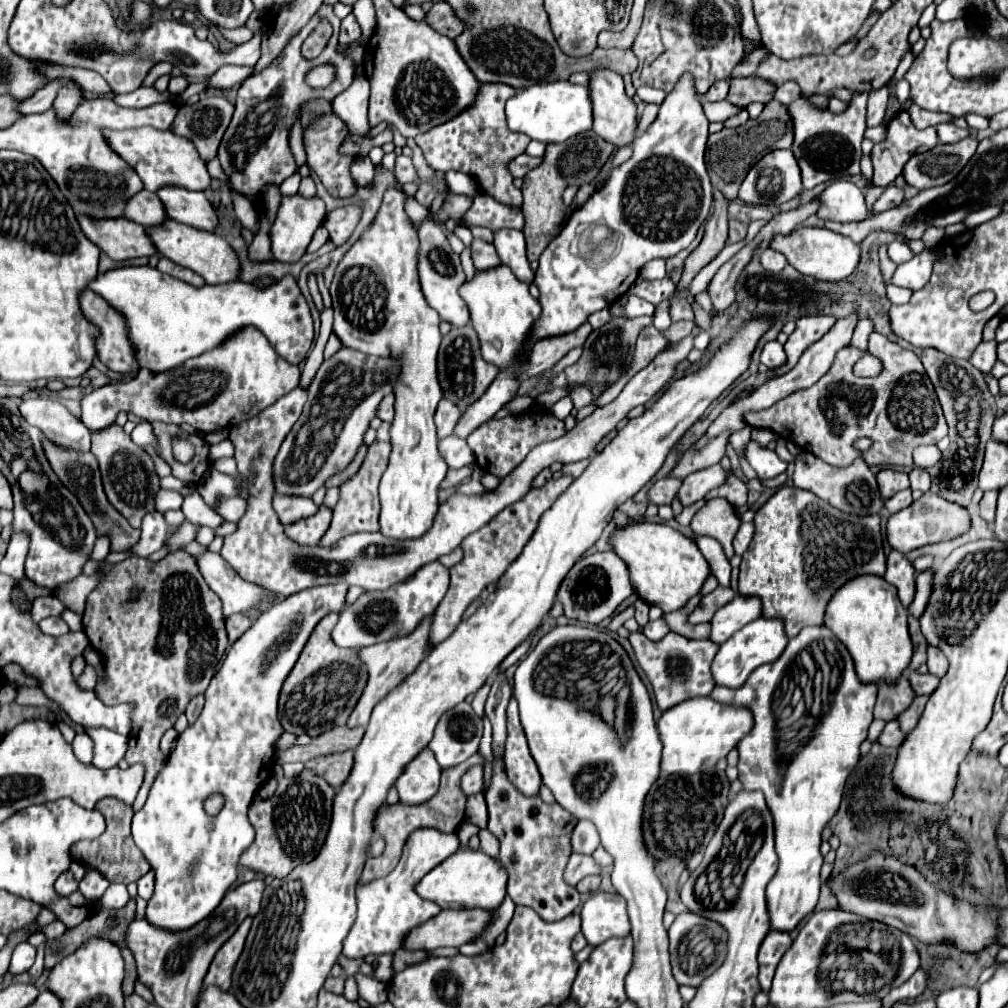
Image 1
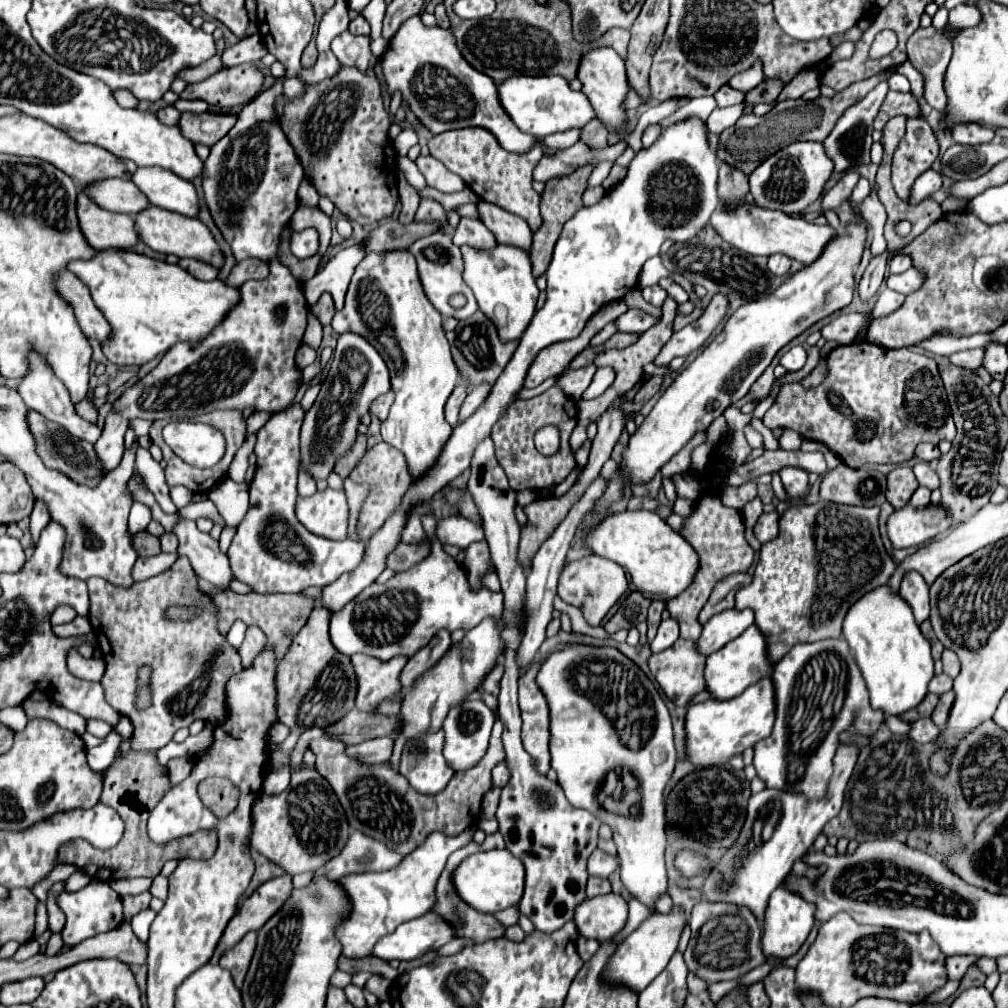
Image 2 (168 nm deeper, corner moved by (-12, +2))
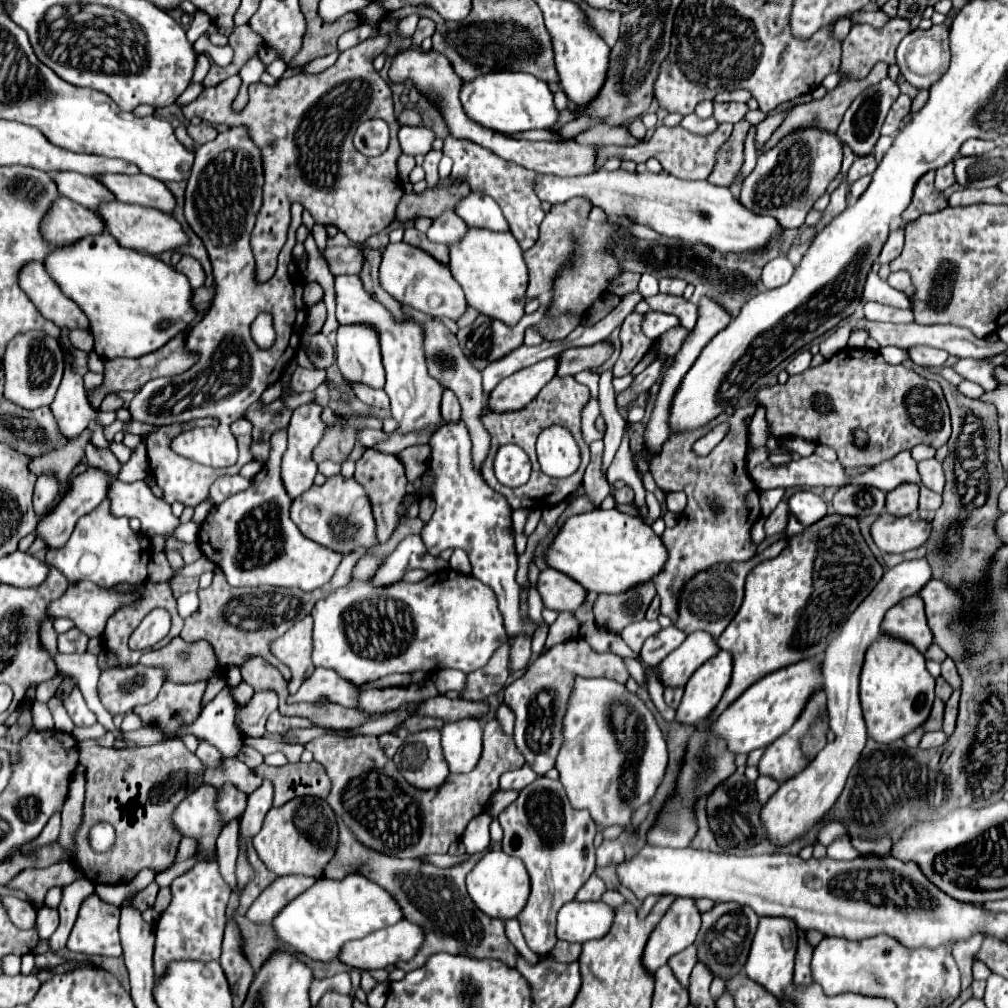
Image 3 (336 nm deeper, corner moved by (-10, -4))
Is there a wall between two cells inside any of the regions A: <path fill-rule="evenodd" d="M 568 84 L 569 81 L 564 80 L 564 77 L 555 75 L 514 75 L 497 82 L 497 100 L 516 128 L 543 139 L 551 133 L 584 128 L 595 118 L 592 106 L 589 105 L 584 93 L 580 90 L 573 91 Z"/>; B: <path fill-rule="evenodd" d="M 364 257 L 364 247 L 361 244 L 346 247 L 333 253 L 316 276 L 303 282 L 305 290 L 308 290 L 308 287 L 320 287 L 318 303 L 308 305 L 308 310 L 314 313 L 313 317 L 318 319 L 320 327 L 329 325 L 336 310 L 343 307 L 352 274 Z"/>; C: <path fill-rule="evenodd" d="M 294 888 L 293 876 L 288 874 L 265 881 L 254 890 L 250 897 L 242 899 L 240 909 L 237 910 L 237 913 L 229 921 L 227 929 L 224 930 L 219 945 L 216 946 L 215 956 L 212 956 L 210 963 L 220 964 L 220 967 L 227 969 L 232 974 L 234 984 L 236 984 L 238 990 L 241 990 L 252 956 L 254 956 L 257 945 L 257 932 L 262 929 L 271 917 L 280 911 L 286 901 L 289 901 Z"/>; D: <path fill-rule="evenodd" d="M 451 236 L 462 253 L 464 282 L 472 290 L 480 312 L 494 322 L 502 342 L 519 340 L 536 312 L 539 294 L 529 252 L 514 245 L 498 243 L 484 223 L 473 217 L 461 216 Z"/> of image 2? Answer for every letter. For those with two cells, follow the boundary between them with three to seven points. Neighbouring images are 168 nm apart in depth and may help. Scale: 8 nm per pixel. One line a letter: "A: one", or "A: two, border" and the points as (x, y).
A: one
B: two, border (320, 293), (326, 291), (332, 297), (334, 306), (337, 309)
C: two, border (257, 931), (249, 930), (246, 932), (219, 956), (218, 963)
D: two, border (496, 241), (488, 248), (478, 248), (470, 244), (464, 244), (459, 248)

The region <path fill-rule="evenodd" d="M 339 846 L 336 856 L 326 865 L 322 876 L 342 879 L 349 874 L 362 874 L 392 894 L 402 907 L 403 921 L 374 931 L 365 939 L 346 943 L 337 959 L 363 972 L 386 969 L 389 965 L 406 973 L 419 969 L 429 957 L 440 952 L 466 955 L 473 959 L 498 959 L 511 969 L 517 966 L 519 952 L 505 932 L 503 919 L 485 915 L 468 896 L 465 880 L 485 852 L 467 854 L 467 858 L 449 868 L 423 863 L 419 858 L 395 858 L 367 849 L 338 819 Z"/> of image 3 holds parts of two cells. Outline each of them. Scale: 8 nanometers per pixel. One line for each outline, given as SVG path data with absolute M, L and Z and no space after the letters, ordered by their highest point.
M338 819L339 846L336 856L326 865L322 876L342 879L349 874L362 874L392 894L402 907L404 919L422 927L425 940L414 959L396 963L396 968L406 973L419 969L429 957L440 952L466 955L473 959L498 959L511 969L517 966L519 952L505 932L503 919L485 915L468 896L465 880L485 852L467 854L467 858L449 868L438 868L423 863L419 858L395 858L367 849Z
M403 919L393 926L370 933L365 939L346 943L337 959L345 965L363 972L386 969L389 965L396 966L398 962L414 959L415 954L418 954L419 947L423 945L423 940L425 940L425 934L423 934L422 927Z

